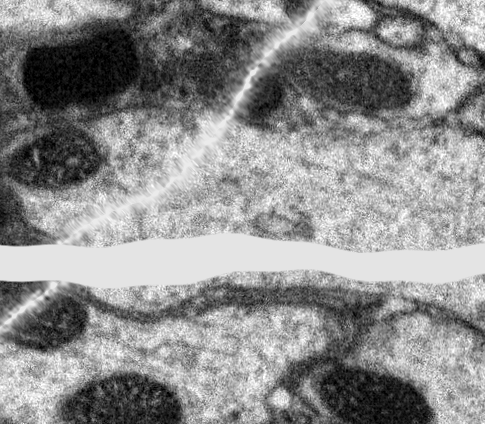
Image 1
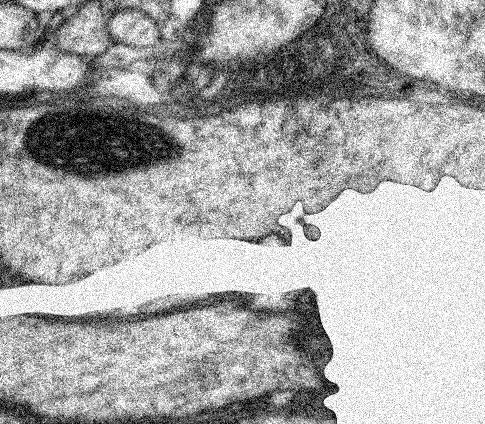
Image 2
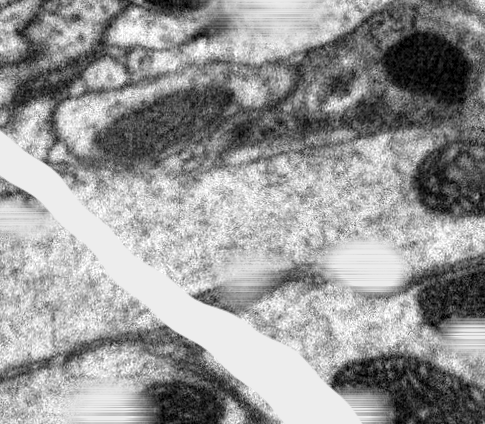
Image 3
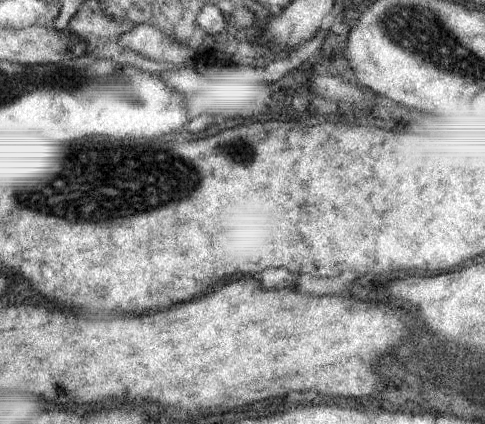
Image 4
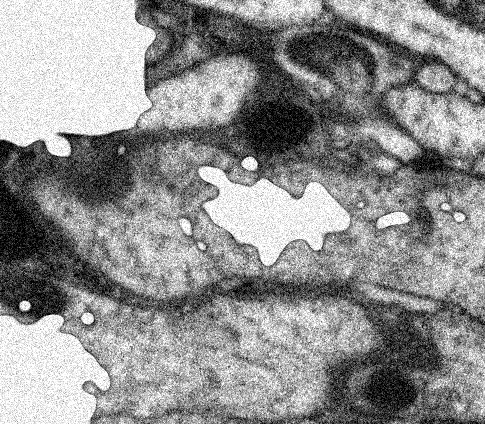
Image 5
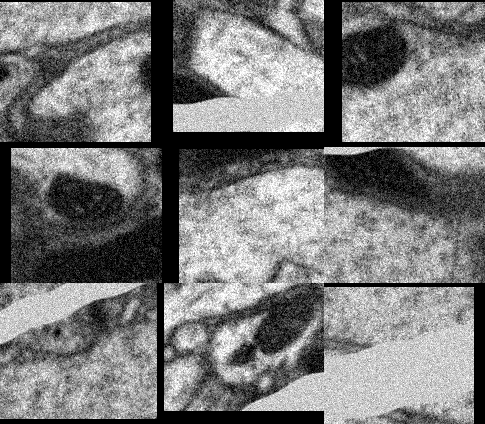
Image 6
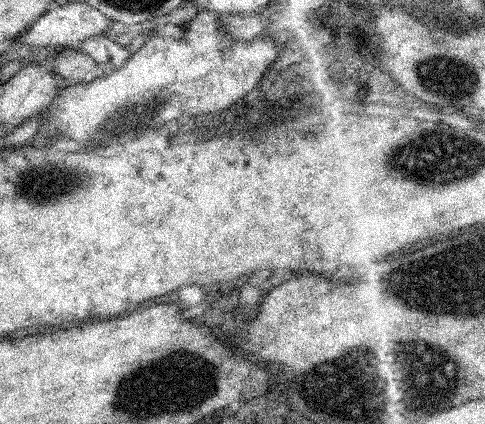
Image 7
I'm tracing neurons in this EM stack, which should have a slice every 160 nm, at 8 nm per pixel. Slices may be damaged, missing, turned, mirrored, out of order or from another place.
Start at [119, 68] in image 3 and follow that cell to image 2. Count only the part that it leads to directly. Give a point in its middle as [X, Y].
[132, 28]

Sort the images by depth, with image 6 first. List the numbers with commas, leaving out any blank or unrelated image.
6, 5, 1, 3, 7, 2, 4

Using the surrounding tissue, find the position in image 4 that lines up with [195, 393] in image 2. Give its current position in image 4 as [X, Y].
[190, 399]

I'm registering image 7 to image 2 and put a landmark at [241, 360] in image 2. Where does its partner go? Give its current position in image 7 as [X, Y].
[223, 366]

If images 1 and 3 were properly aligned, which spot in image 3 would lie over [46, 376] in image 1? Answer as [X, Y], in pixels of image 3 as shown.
[465, 369]

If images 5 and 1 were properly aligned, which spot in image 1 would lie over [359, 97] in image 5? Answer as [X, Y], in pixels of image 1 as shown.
[348, 58]

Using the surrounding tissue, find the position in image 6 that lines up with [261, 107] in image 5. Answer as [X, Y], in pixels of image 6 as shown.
[228, 82]

